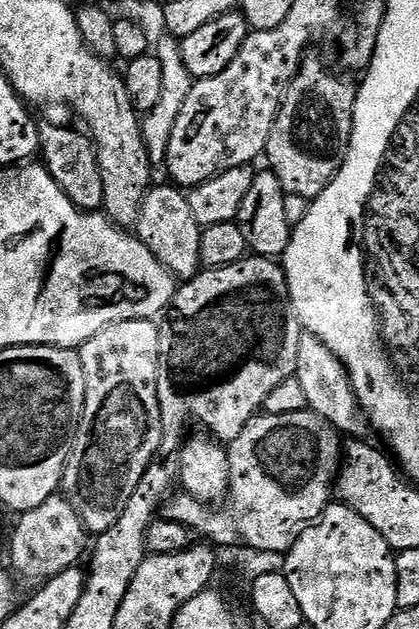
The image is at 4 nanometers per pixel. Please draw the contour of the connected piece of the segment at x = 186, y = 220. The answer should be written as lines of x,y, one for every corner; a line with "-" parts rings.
150,186
141,208
137,214
135,234
155,258
171,272
178,281
194,279
202,270
199,261
199,237
203,228
191,213
188,194
176,186
169,187

